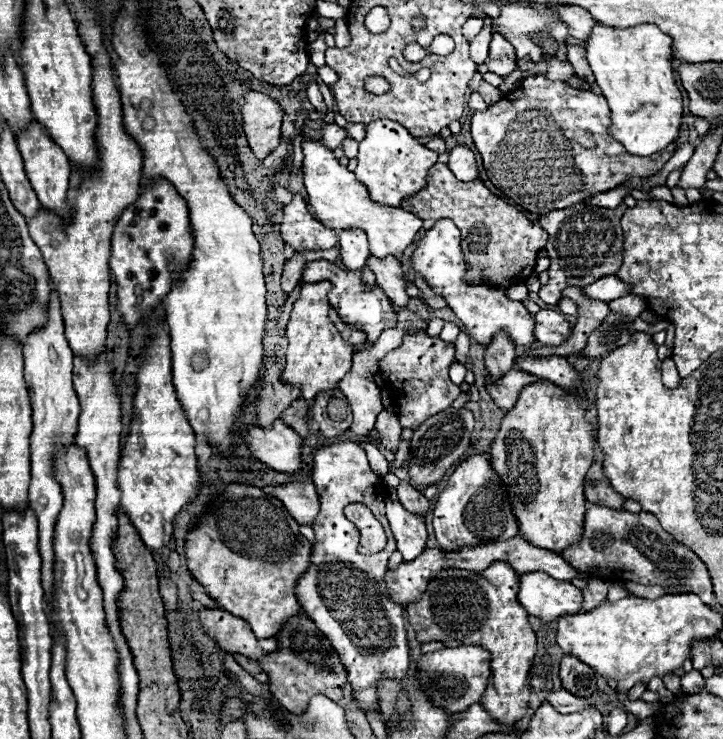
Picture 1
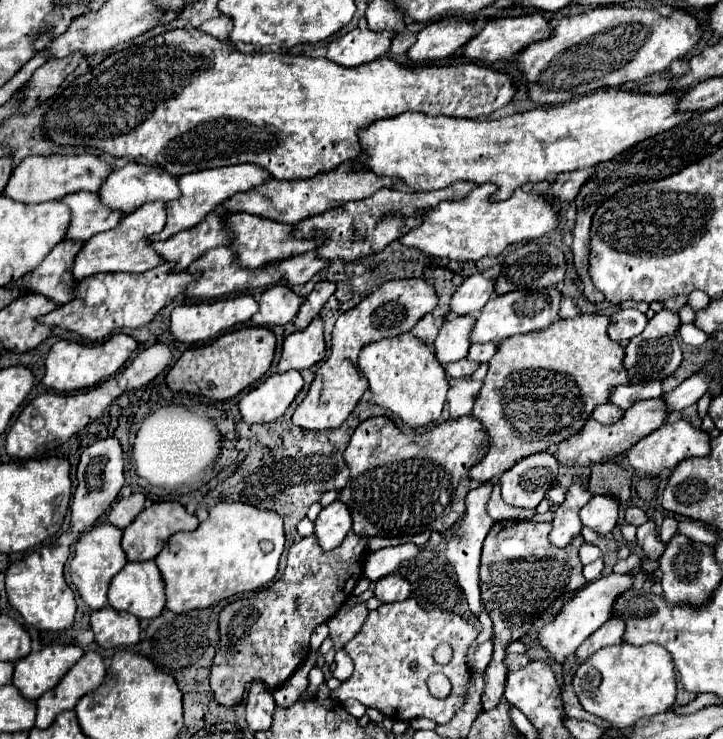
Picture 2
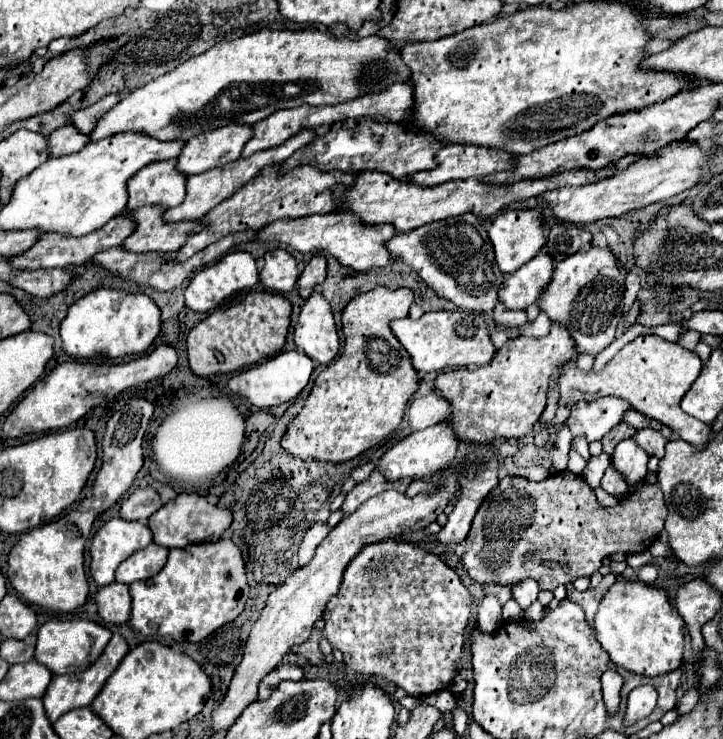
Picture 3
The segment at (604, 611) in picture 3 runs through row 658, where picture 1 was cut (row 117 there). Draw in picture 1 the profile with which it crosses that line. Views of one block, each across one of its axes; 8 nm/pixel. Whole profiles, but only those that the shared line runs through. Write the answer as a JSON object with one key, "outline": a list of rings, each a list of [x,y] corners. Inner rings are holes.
{"outline":[[[596,24],[590,32],[590,40],[586,40],[586,60],[596,76],[596,84],[602,88],[602,94],[608,100],[612,110],[610,134],[618,142],[622,142],[630,154],[652,156],[664,150],[668,144],[672,144],[678,138],[684,106],[682,106],[682,92],[674,82],[670,36],[660,32],[654,24],[638,24],[630,28]]]}

